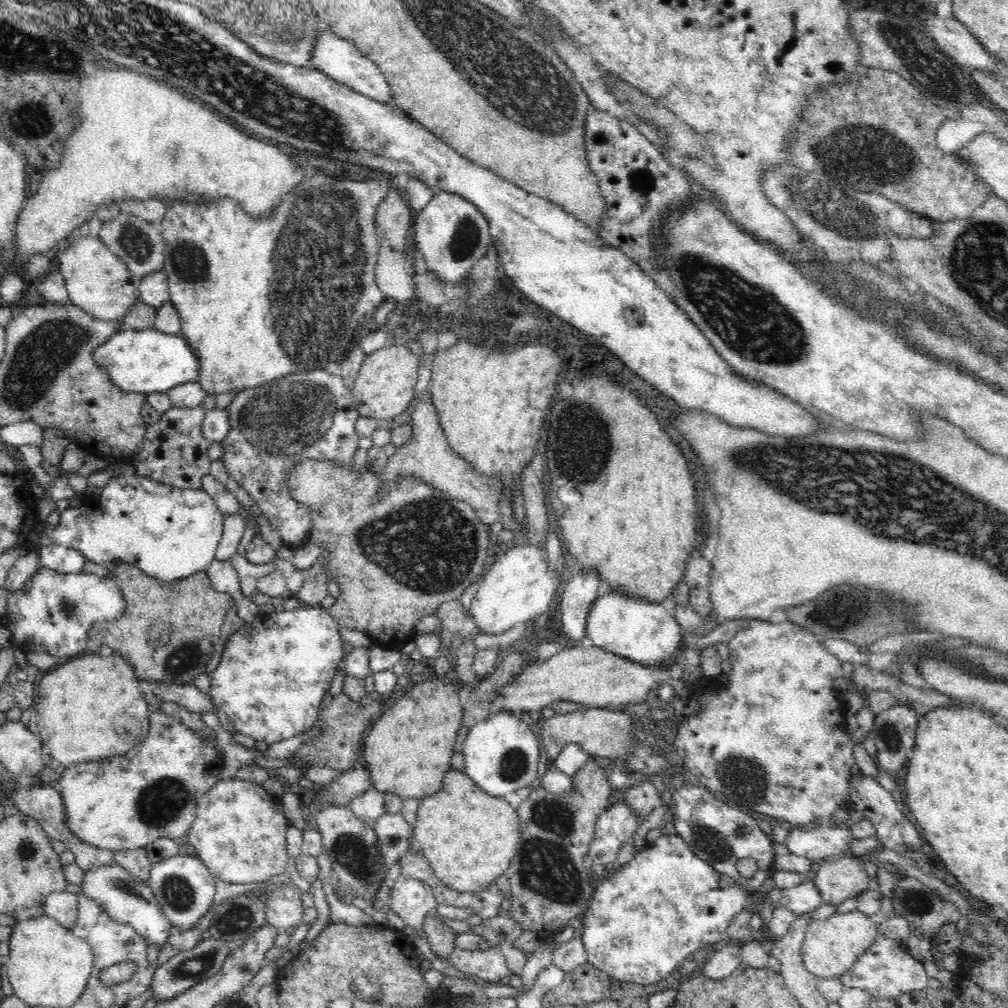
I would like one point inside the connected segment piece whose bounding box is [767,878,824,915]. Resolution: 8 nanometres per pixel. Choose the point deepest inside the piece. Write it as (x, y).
(804, 898)

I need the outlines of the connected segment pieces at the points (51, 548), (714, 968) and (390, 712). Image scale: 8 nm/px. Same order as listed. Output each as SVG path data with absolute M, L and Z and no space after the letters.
M54 542L38 548L39 563L60 574L77 574L84 568L86 557L73 548L58 545Z
M725 941L707 957L707 962L698 971L708 978L722 980L738 968L741 960L740 943Z
M442 678L416 683L408 688L401 698L397 697L392 704L384 707L377 718L377 722L370 726L363 737L360 752L361 762L369 770L373 787L383 794L392 792L403 799L421 800L426 796L436 794L442 788L446 772L452 769L450 760L454 754L454 740L462 726L463 707L460 706L456 686Z

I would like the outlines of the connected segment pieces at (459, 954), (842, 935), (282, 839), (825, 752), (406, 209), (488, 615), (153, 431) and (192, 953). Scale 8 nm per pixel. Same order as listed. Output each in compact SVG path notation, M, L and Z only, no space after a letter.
M455 948L448 958L467 977L485 984L496 983L511 972L500 948L468 950Z
M860 911L834 913L827 919L809 922L801 948L803 963L808 971L817 977L830 979L839 978L856 964L856 958L872 946L879 934L879 925L870 916Z
M238 777L222 779L207 790L198 801L196 818L185 838L194 846L198 852L198 858L208 867L212 876L232 884L264 881L269 883L274 875L286 872L289 859L286 851L289 820L282 811L279 801L279 798L269 794L261 784Z
M759 619L741 621L736 637L730 640L727 645L730 649L729 662L731 663L731 670L727 674L728 684L722 684L716 678L708 678L707 684L702 686L702 690L706 694L694 696L702 709L698 714L680 722L678 733L672 739L674 748L684 761L684 774L694 774L710 792L725 803L733 804L755 815L760 812L760 814L766 814L766 816L772 816L778 820L785 820L798 827L810 826L818 818L831 816L835 810L842 809L844 805L850 805L851 786L849 782L852 776L850 768L855 763L854 742L848 737L846 730L850 719L847 718L843 705L840 685L844 673L840 659L828 653L823 642L811 630L804 629L791 621L785 621L781 624L772 624L769 621Z
M393 184L384 200L377 206L376 218L378 227L382 228L384 239L390 247L404 251L406 236L412 231L412 210L408 201L404 200Z
M529 543L510 549L498 548L487 565L482 584L474 596L470 615L484 634L501 636L516 624L531 624L536 617L549 616L560 579L550 570L546 550Z
M172 407L160 414L156 423L147 426L142 444L137 450L139 457L131 461L133 472L156 482L175 486L179 489L200 489L202 477L210 472L208 445L210 440L204 438L202 425L205 410L202 407Z
M210 937L203 938L190 950L180 951L178 954L171 956L154 971L151 982L153 999L151 999L148 1007L157 1002L173 999L175 996L186 992L189 988L196 986L196 984L200 984L200 982L214 976L222 968L231 948L232 945L228 944L224 939Z

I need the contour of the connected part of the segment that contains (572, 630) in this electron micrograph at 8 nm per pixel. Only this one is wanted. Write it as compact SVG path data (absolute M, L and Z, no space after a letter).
M579 570L578 574L566 582L562 602L558 608L562 613L562 630L573 644L587 638L586 628L590 608L600 596L601 583L596 578L598 574Z

